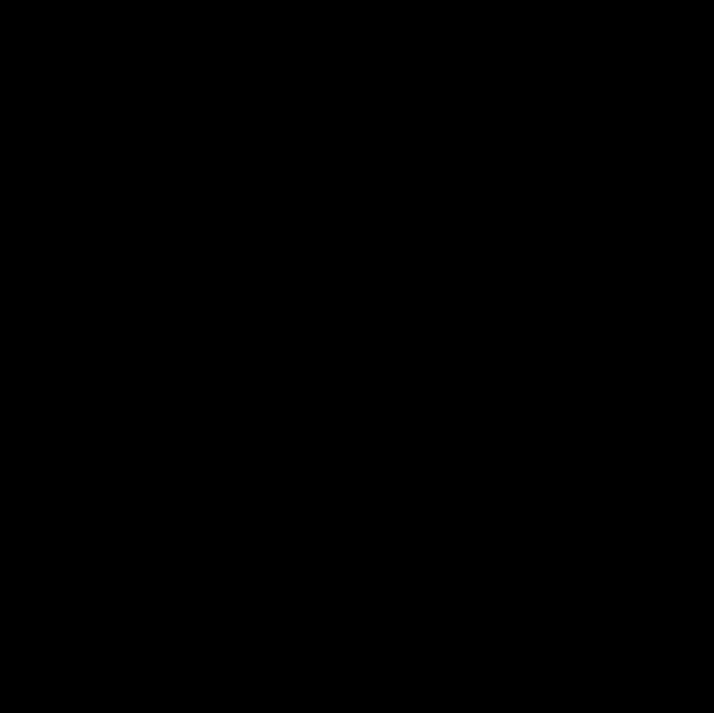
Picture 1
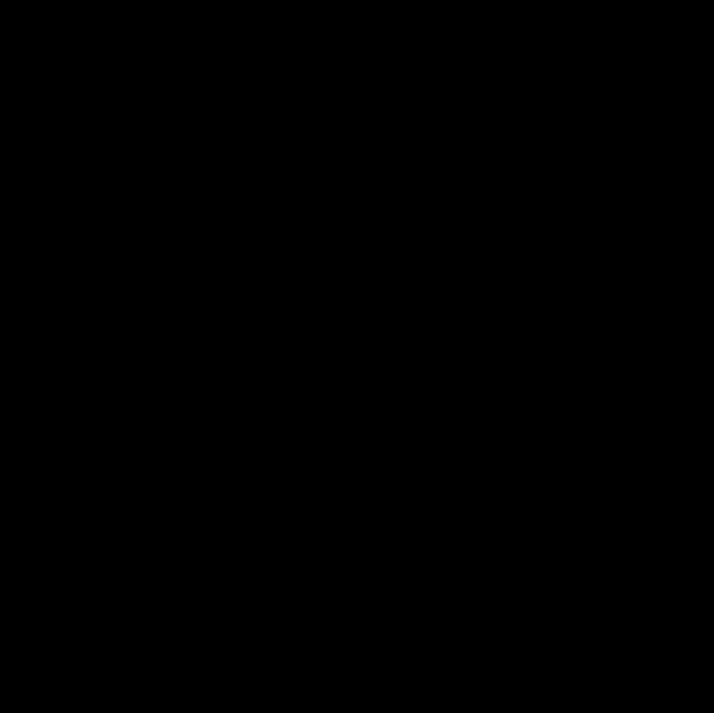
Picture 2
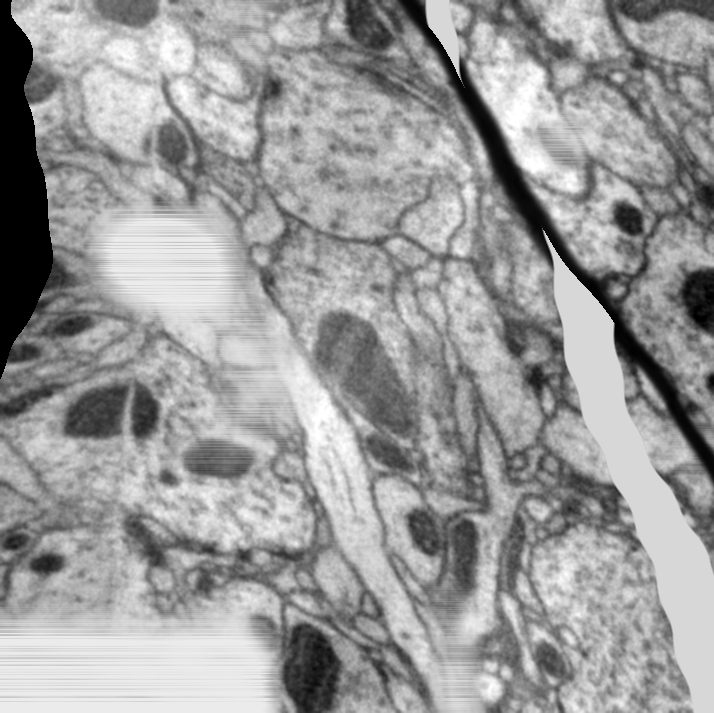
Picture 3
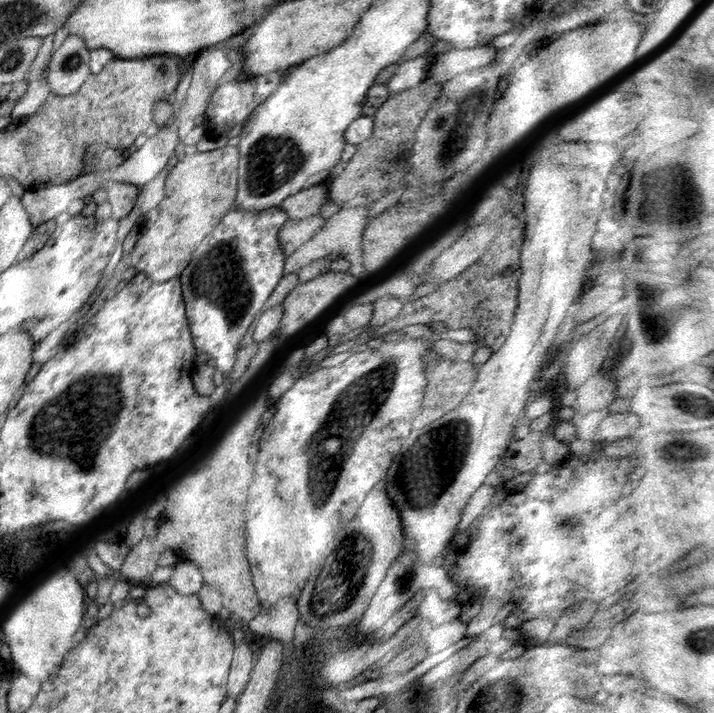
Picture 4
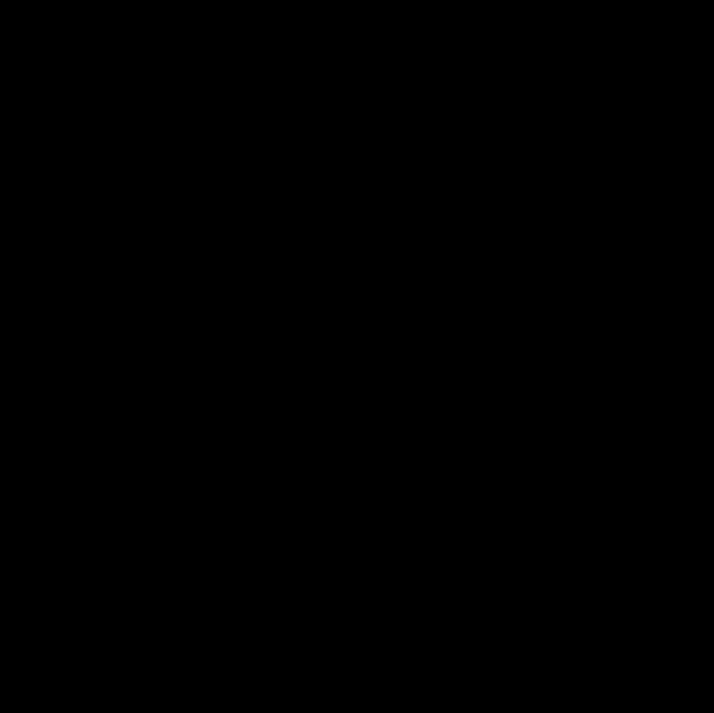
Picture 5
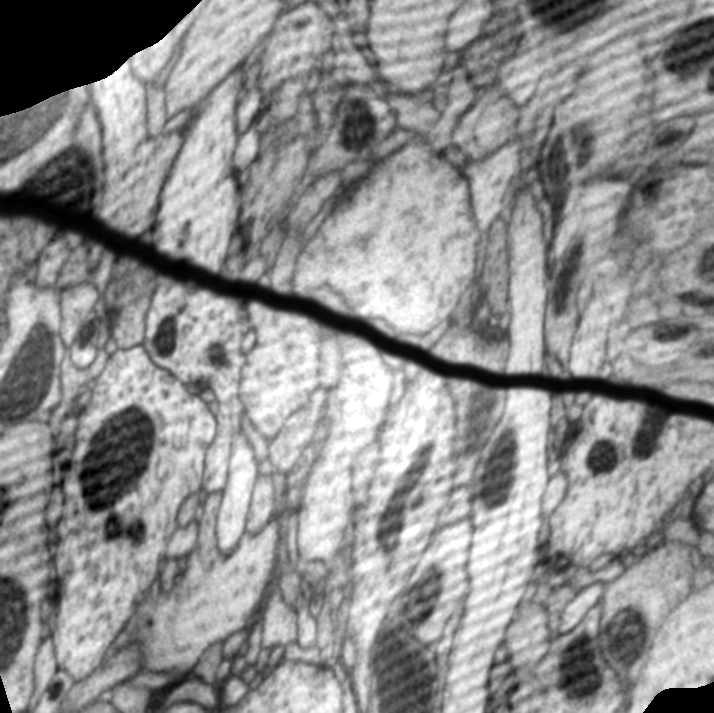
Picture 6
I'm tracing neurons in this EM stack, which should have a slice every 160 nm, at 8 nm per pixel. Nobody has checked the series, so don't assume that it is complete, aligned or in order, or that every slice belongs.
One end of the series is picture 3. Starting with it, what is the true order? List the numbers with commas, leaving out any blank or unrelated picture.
3, 6, 4

